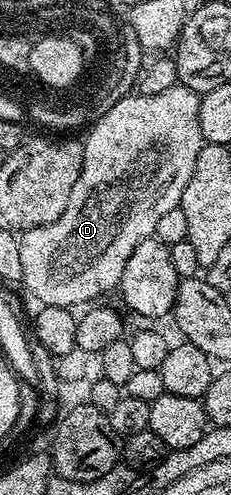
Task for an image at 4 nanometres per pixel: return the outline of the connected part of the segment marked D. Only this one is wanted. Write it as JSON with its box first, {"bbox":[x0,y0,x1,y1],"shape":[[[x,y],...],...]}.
{"bbox":[18,85,204,308],"shape":[[[176,85],[168,88],[168,92],[160,92],[157,96],[144,96],[137,92],[131,92],[118,103],[113,104],[108,112],[97,118],[97,121],[89,127],[83,146],[83,170],[79,179],[72,187],[72,194],[68,198],[68,204],[58,220],[54,223],[44,224],[42,227],[33,227],[30,230],[21,231],[18,243],[20,244],[20,264],[24,268],[24,276],[21,285],[30,289],[30,294],[44,306],[68,306],[82,308],[93,303],[101,294],[117,291],[118,281],[124,272],[124,264],[128,264],[128,256],[132,256],[132,248],[140,244],[145,238],[154,237],[156,223],[160,221],[172,208],[181,206],[184,188],[188,180],[192,180],[192,168],[196,168],[196,156],[200,156],[200,148],[204,145],[204,139],[200,130],[199,95],[194,94],[184,85]]]}

